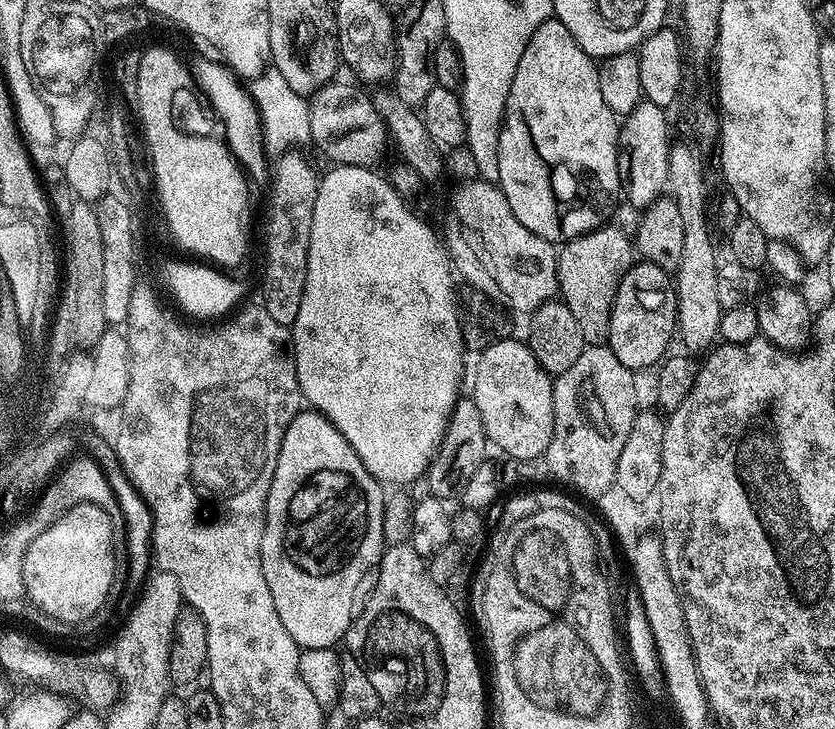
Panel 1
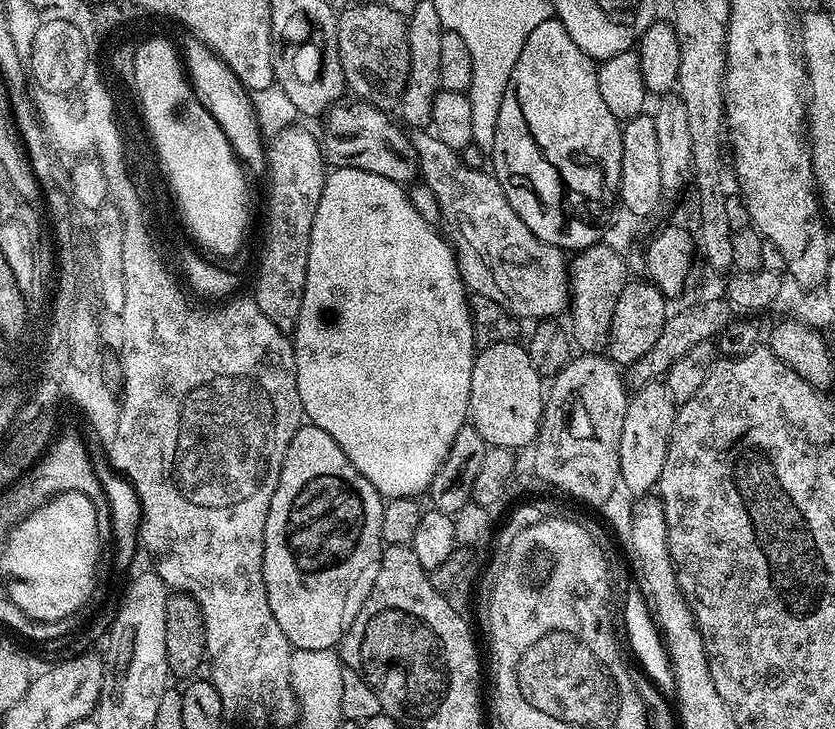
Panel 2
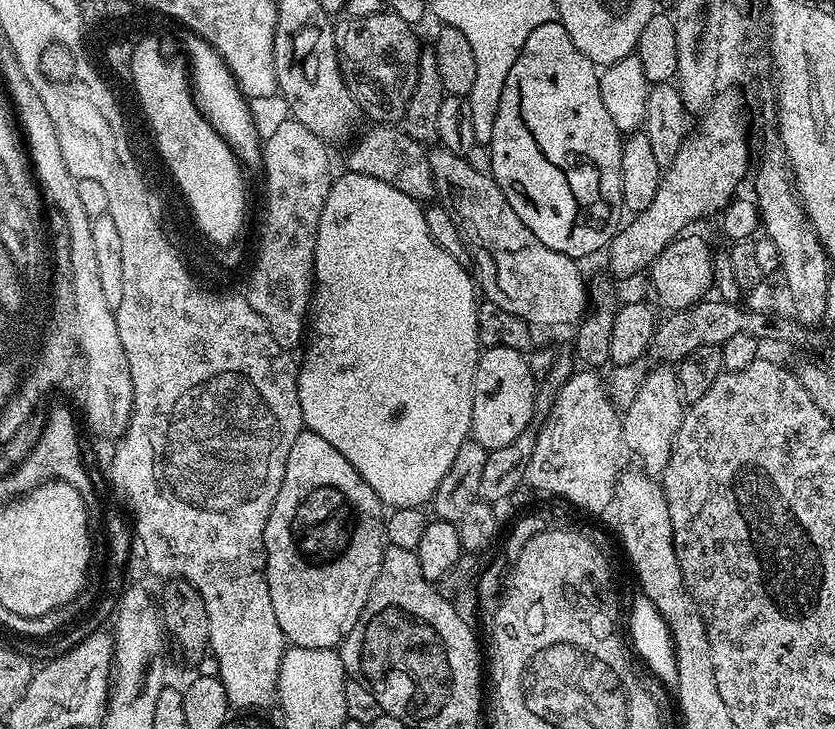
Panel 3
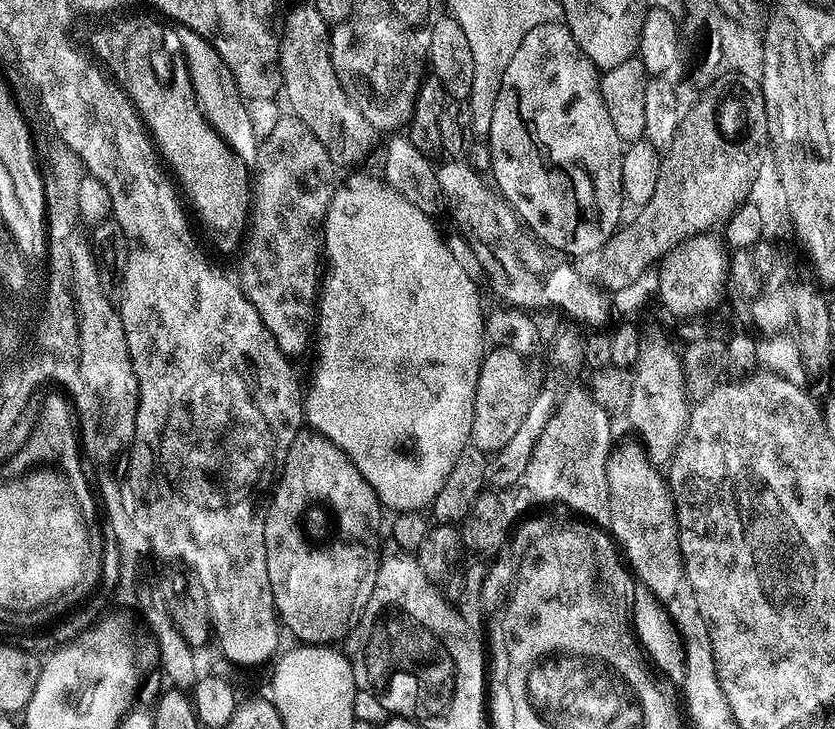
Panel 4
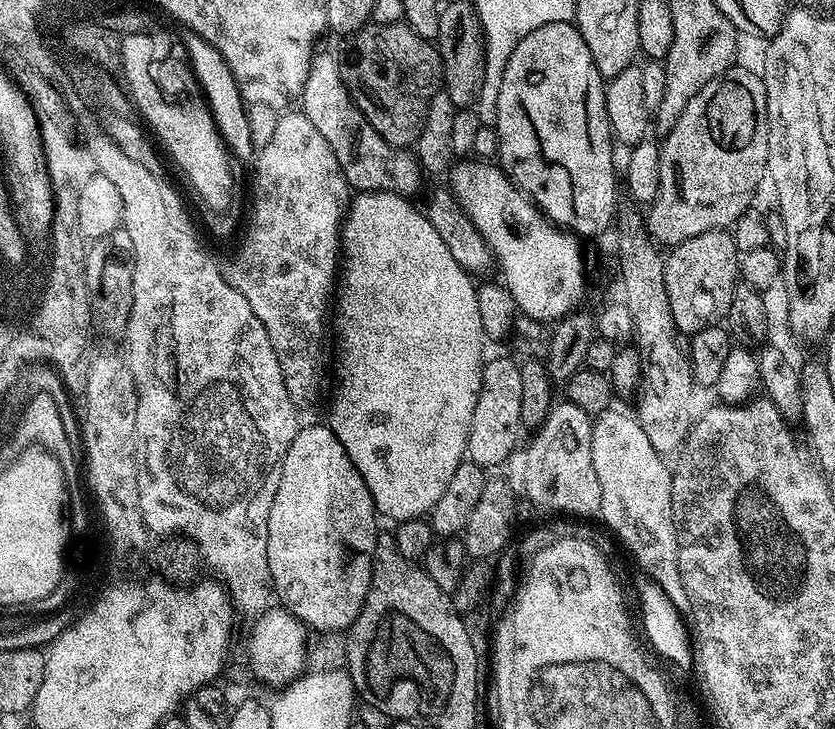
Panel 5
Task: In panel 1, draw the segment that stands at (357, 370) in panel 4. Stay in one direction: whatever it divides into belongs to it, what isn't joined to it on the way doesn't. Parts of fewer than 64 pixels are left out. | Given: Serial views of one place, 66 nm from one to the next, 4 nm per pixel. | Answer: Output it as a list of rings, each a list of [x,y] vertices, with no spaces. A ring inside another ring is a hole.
[[[333,165],[329,167],[328,173],[320,176],[320,185],[318,186],[318,198],[314,198],[314,218],[310,226],[310,250],[308,251],[308,261],[306,262],[306,286],[302,290],[302,306],[298,306],[298,318],[294,318],[294,322],[290,325],[292,333],[292,356],[296,359],[296,373],[298,374],[298,386],[300,387],[301,397],[306,401],[309,409],[318,411],[327,418],[329,422],[335,426],[338,431],[344,435],[346,442],[350,442],[350,446],[354,450],[354,454],[358,454],[358,458],[362,462],[362,466],[366,466],[366,470],[380,481],[381,485],[396,484],[392,486],[411,486],[413,482],[421,479],[427,473],[428,468],[432,464],[432,460],[436,457],[436,451],[440,449],[440,444],[444,441],[444,433],[448,431],[448,420],[452,417],[452,411],[456,408],[456,401],[461,399],[460,379],[464,376],[464,356],[466,357],[466,349],[464,347],[464,335],[460,329],[460,309],[458,307],[458,284],[454,279],[454,269],[451,259],[448,255],[447,247],[442,243],[441,237],[436,236],[436,232],[423,220],[420,216],[415,216],[408,209],[409,201],[405,197],[400,196],[396,192],[391,179],[379,176],[376,170],[367,166],[358,165]]]

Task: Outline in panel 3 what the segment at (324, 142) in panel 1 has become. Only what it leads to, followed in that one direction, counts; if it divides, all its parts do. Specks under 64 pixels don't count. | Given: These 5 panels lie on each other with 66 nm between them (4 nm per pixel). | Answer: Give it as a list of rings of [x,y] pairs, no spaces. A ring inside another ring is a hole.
[[[375,125],[359,141],[355,141],[347,171],[366,174],[402,190],[417,202],[428,202],[436,196],[434,174],[430,170],[427,149],[403,130],[391,125]],[[396,128],[396,129],[395,129]]]

